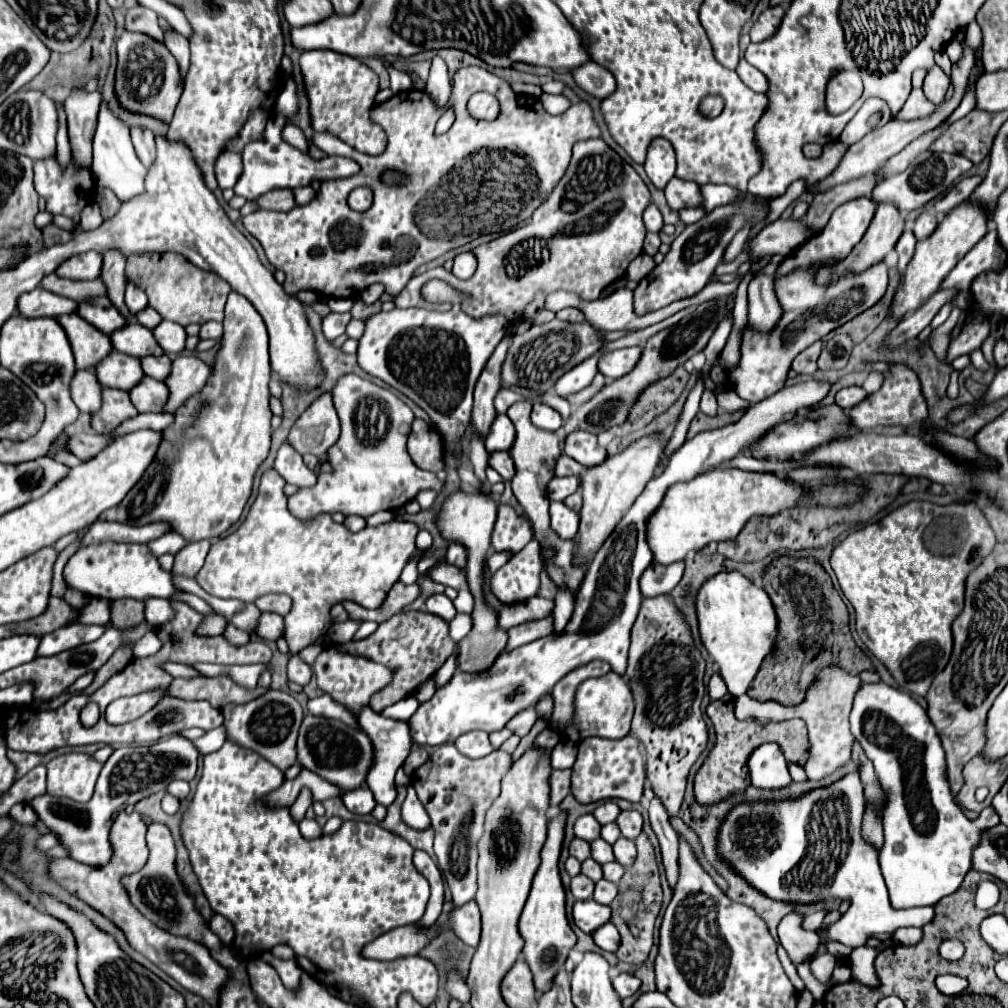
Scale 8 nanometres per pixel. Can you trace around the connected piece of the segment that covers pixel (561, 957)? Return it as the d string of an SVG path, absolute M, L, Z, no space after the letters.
M557 812L553 820L549 822L549 834L547 842L541 850L541 866L533 878L533 888L527 898L527 904L523 908L523 914L519 918L519 934L525 940L523 946L523 958L531 968L533 984L537 990L537 998L543 996L547 990L551 990L553 980L557 972L561 972L565 966L565 960L569 956L569 950L575 946L577 936L573 934L567 914L565 914L565 890L559 878L559 852L563 844L563 820L565 814Z

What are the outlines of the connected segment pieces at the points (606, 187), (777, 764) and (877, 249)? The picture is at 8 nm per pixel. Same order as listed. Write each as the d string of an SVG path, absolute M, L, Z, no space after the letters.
M601 138L577 142L565 176L559 180L551 196L547 196L547 200L533 212L531 222L473 250L479 266L471 280L455 280L455 276L451 272L447 274L443 268L427 270L409 280L409 284L395 296L395 306L441 312L449 310L449 302L435 304L421 296L423 284L433 278L467 294L461 302L461 310L475 318L503 314L509 322L519 320L525 306L539 290L545 294L567 290L585 300L597 300L603 288L623 278L629 262L643 252L647 230L641 214L649 202L649 190L639 174Z
M775 742L757 746L749 756L749 776L757 788L783 788L791 782L785 756Z
M881 202L859 246L849 254L849 258L841 266L835 268L835 274L831 274L831 270L821 270L817 282L829 282L831 278L837 278L841 268L865 270L869 264L881 262L887 256L887 252L895 248L903 230L905 230L905 220L897 210L897 206L891 202Z

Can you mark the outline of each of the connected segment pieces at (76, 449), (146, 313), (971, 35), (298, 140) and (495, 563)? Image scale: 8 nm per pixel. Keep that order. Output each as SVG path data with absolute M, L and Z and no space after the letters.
M73 434L67 440L67 450L79 460L89 460L97 456L109 442L109 436L103 434Z
M149 306L147 308L143 308L139 314L137 314L137 322L141 324L141 326L145 326L145 328L155 328L159 322L161 322L161 318L159 318L159 314L157 314L157 310L151 310Z
M975 20L969 22L969 26L967 26L967 34L965 34L965 40L971 42L971 48L973 48L973 50L977 50L977 48L981 46L983 36L981 36L981 28L979 28L979 24L975 22Z
M287 124L287 126L283 128L283 138L285 138L291 146L295 146L295 148L299 148L299 150L307 152L307 140L305 140L303 132L301 132L297 126Z
M495 552L495 554L491 554L489 556L489 560L487 560L487 566L489 566L489 572L491 574L495 574L507 560L509 560L511 556L509 554L499 554L499 552Z

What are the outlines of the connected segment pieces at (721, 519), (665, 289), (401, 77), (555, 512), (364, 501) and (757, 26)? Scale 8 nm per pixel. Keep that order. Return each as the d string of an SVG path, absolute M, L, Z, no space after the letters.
M715 468L709 472L699 474L697 478L689 482L677 482L675 486L669 486L659 508L647 518L647 544L653 554L653 560L659 564L671 564L677 560L683 560L687 552L697 552L703 546L707 546L711 540L723 542L727 538L735 538L739 530L747 524L747 518L753 516L771 516L777 514L783 508L791 506L813 506L813 504L829 504L829 506L847 506L853 504L861 494L861 488L855 484L829 484L829 486L811 486L809 490L803 490L801 486L793 486L789 480L779 478L775 474L755 474L755 472L743 472L735 468Z
M747 194L747 198L743 198L743 202L735 202L733 206L715 208L711 214L707 214L697 224L685 226L681 236L675 238L675 242L671 244L671 250L667 252L665 260L659 266L655 266L633 290L635 314L641 316L651 310L665 308L675 300L689 298L689 296L701 292L703 286L709 282L709 276L713 274L715 266L721 262L725 248L729 246L733 236L743 228L743 224L747 220L757 224L757 222L765 220L767 214L769 214L769 200L763 196Z
M387 64L387 70L389 70L389 76L391 76L391 90L393 90L395 94L413 88L413 82L411 82L411 78L409 78L407 74L401 74L401 72L395 70L391 64Z
M551 502L549 508L551 514L551 528L561 536L561 538L575 538L577 528L579 528L579 516L563 506L563 502Z
M355 374L341 376L331 396L341 420L341 438L327 450L333 472L319 474L315 486L299 488L297 494L289 496L287 506L297 520L309 522L319 514L335 512L367 518L379 510L397 510L405 506L425 488L441 490L437 476L417 468L407 454L407 436L415 416L405 402Z
M783 6L767 8L767 10L757 18L757 22L753 24L753 28L751 28L751 32L749 32L749 34L751 34L751 42L763 42L763 40L771 38L771 36L777 32L783 14L785 14L785 8L783 8Z

